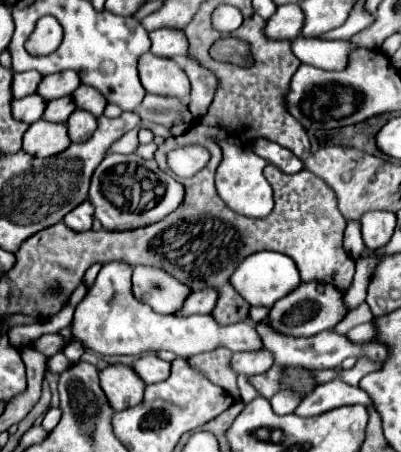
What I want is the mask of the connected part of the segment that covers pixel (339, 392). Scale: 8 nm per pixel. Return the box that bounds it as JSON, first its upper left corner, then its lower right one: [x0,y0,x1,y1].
[296,378,372,416]

